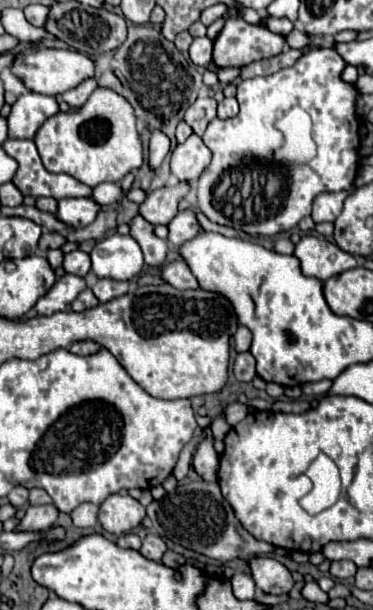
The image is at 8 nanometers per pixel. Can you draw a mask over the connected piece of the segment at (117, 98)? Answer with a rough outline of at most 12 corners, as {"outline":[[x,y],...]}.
{"outline":[[97,87],[33,141],[89,187],[143,165],[133,107]]}

